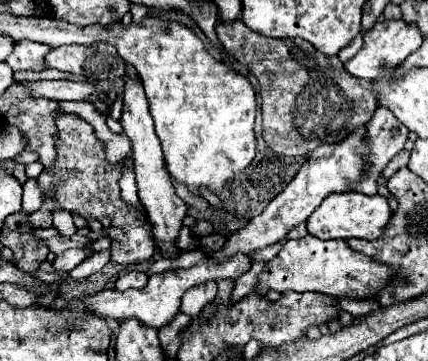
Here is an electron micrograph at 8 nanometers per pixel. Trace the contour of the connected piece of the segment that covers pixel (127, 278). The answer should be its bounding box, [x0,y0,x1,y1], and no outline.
[115,271,147,291]

